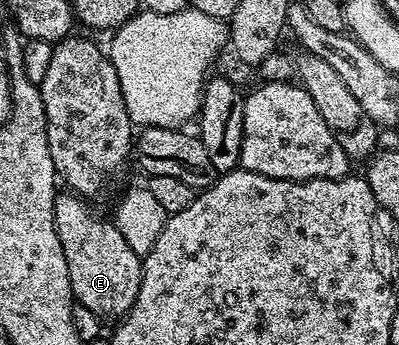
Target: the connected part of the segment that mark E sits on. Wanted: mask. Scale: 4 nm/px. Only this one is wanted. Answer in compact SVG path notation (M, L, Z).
M72 192L57 193L54 212L56 213L56 231L66 256L66 268L72 285L72 297L101 320L108 318L123 319L132 309L138 296L144 264L141 255L126 244L122 232L118 232L115 221L103 222L100 218L91 218L87 210L80 206L81 199Z

